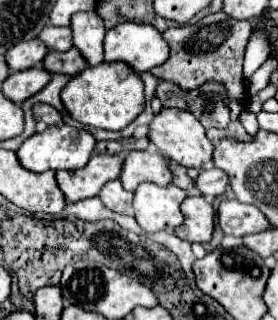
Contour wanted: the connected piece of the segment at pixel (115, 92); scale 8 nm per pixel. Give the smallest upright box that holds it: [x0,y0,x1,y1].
[62,63,146,131]

